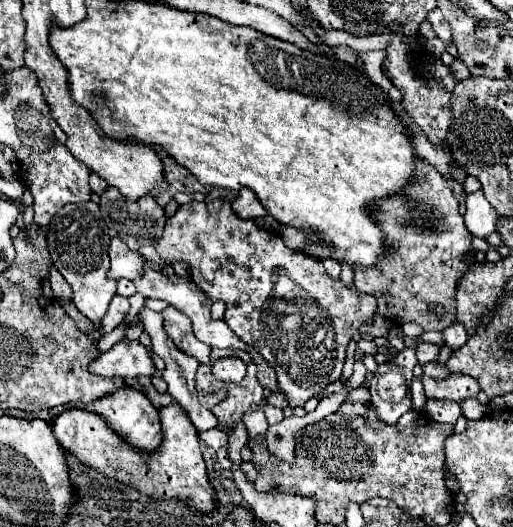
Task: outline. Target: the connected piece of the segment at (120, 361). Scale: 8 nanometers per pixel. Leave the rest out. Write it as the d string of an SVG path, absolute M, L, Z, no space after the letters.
M122 339L116 343L110 351L102 353L92 365L92 373L98 375L118 375L118 377L152 377L156 373L156 367L148 355L148 349L140 341Z

